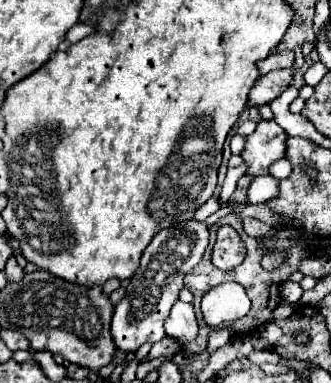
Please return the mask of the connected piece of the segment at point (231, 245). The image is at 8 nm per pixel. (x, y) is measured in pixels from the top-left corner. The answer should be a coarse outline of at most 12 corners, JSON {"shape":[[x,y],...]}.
{"shape":[[224,226],[212,250],[212,264],[232,270],[244,262],[244,242]]}

